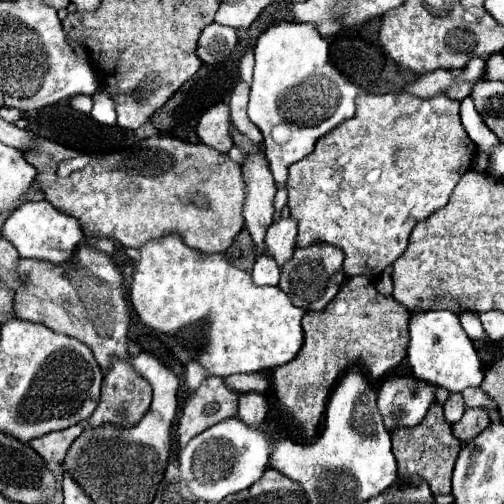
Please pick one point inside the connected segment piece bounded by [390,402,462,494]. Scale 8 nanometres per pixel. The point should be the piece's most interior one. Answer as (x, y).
(429, 451)

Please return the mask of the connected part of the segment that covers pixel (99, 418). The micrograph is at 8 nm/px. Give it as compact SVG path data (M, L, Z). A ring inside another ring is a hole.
M114 358L112 368L104 376L104 382L102 382L100 404L98 404L98 408L94 410L94 414L90 416L88 422L92 424L92 428L98 428L104 422L110 422L118 428L130 428L132 424L136 424L146 414L146 410L150 408L150 402L152 402L152 388L140 374L136 374L132 370L130 358L126 358L126 360Z

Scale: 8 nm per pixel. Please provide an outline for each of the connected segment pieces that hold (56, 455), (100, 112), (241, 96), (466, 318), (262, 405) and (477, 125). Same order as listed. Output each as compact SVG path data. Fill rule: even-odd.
M76 424L76 426L70 426L68 430L58 430L58 432L50 432L50 434L44 434L40 438L34 438L30 440L30 446L46 460L46 462L62 462L70 444L80 436L82 432L82 426Z
M100 90L98 94L92 96L94 100L94 108L90 112L90 116L104 124L104 126L114 126L116 124L116 110L114 110L114 100L106 90Z
M238 82L236 88L232 90L232 96L230 96L230 118L232 118L232 124L244 134L248 136L254 144L262 144L262 134L260 130L248 120L246 116L246 106L248 106L248 94L250 94L250 86L246 82Z
M464 312L464 316L460 316L460 322L462 322L462 328L466 330L466 334L468 334L472 340L486 340L484 330L482 330L482 324L480 324L480 320L478 320L478 314Z
M242 392L238 400L238 418L242 418L246 424L260 424L262 412L268 412L270 404L268 398L260 392Z
M464 98L460 102L460 116L462 116L462 124L464 130L468 132L468 136L472 138L472 142L476 144L476 148L484 154L490 154L490 148L500 144L500 140L496 136L492 136L492 132L486 128L482 116L476 112L472 98Z

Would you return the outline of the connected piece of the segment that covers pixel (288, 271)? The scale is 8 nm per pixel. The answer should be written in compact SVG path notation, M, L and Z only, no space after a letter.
M328 244L310 246L310 248L296 248L292 260L282 268L282 276L280 276L278 286L288 294L292 304L302 308L304 312L324 310L328 306L328 302L338 294L342 282L346 280L346 276L340 272L342 260L344 260L342 250L332 248Z

